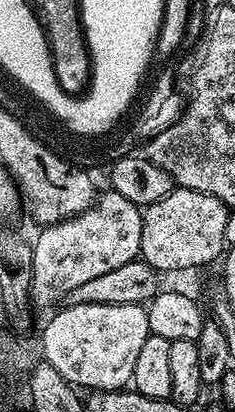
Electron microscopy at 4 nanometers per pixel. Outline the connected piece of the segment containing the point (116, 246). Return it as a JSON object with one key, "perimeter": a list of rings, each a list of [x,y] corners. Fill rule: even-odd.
{"perimeter":[[[106,189],[84,213],[43,226],[39,231],[42,232],[38,240],[34,239],[32,243],[34,256],[30,301],[35,308],[53,308],[69,300],[72,289],[80,289],[80,285],[139,258],[142,249],[142,211],[135,203],[128,201],[128,197],[120,197],[120,193]]]}

